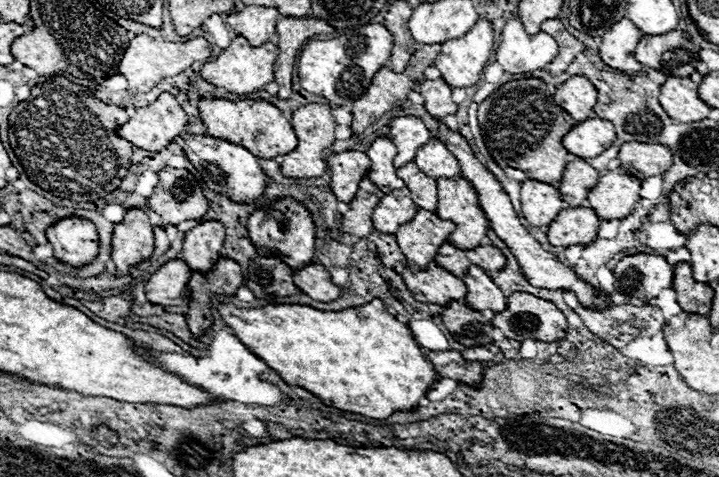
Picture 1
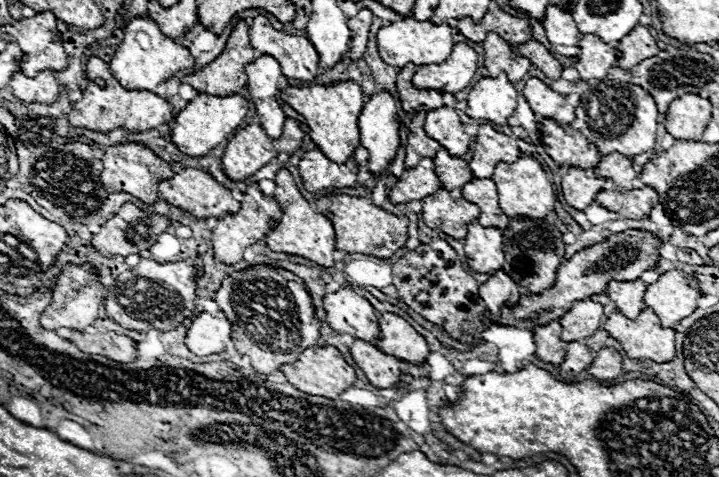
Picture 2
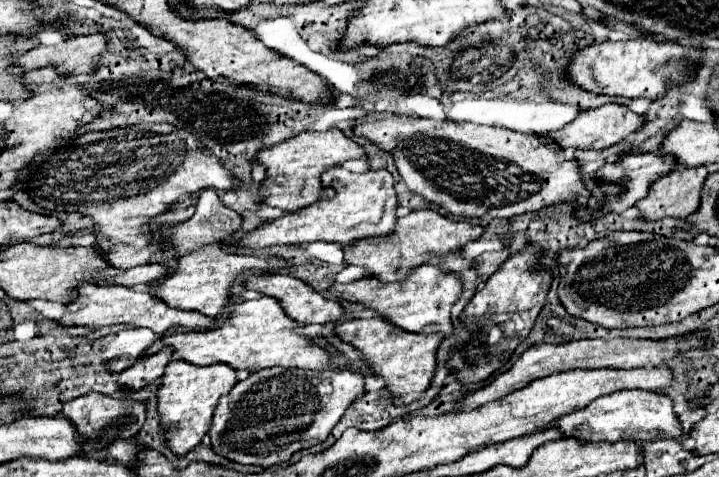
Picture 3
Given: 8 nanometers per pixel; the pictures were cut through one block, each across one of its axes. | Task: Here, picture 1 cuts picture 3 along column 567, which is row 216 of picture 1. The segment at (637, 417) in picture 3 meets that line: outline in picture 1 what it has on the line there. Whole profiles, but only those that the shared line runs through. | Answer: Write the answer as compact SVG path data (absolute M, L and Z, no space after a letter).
M418 208L416 218L398 228L396 242L408 262L414 262L420 268L428 268L436 258L440 244L446 244L454 230L456 224L440 220L436 214Z

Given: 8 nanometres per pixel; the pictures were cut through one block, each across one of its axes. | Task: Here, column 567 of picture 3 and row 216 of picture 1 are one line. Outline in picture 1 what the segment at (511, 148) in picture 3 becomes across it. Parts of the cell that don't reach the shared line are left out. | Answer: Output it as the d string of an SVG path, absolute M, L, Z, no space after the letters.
M166 166L158 172L158 184L148 206L162 220L162 226L176 226L184 220L200 220L208 212L208 200L194 174L184 168Z

